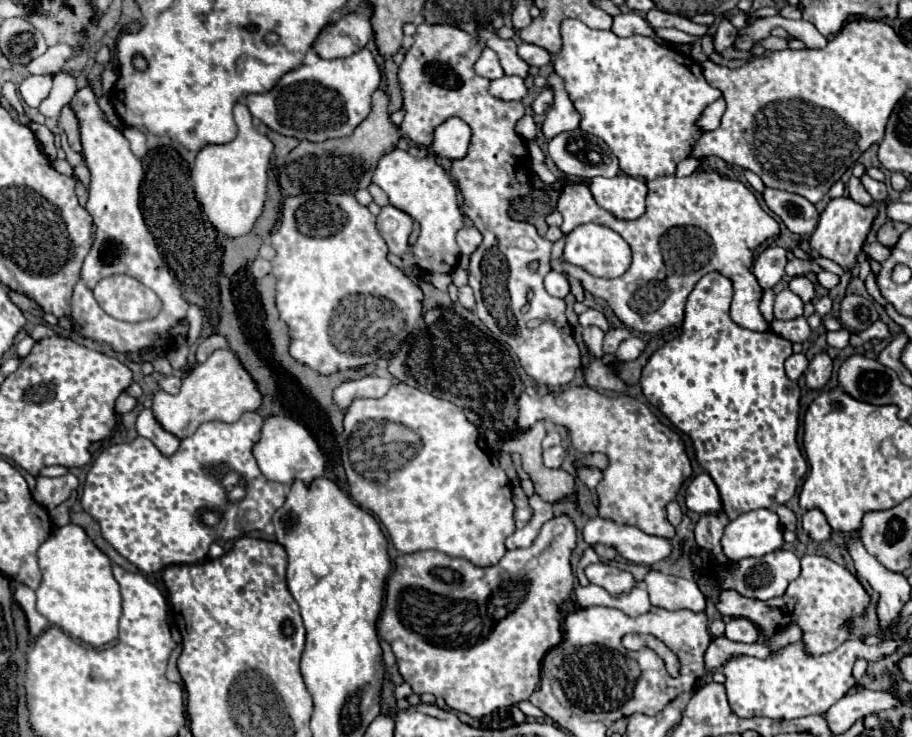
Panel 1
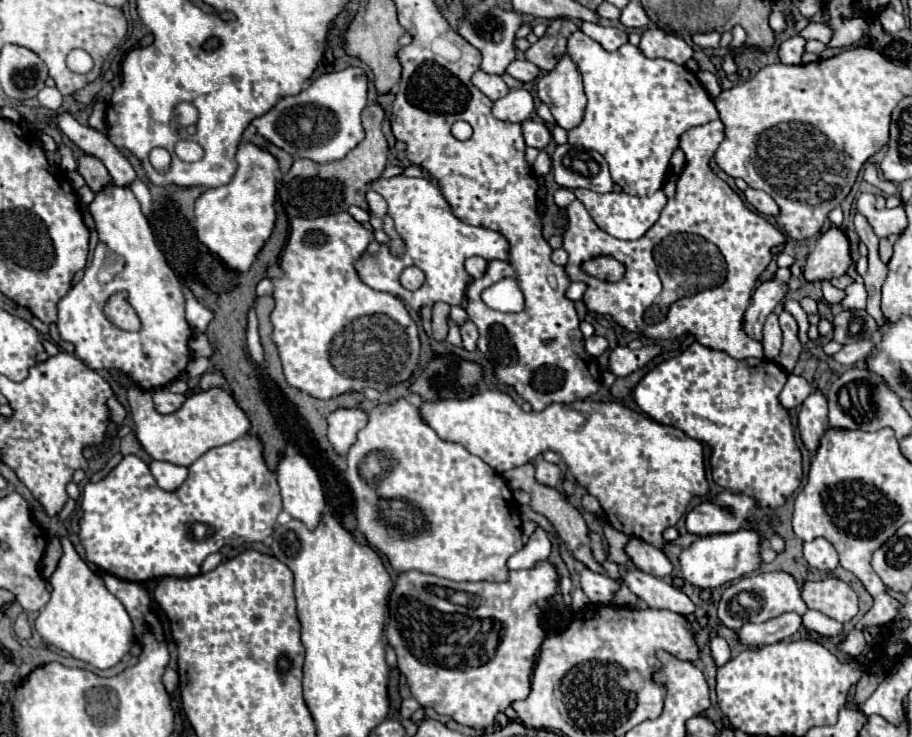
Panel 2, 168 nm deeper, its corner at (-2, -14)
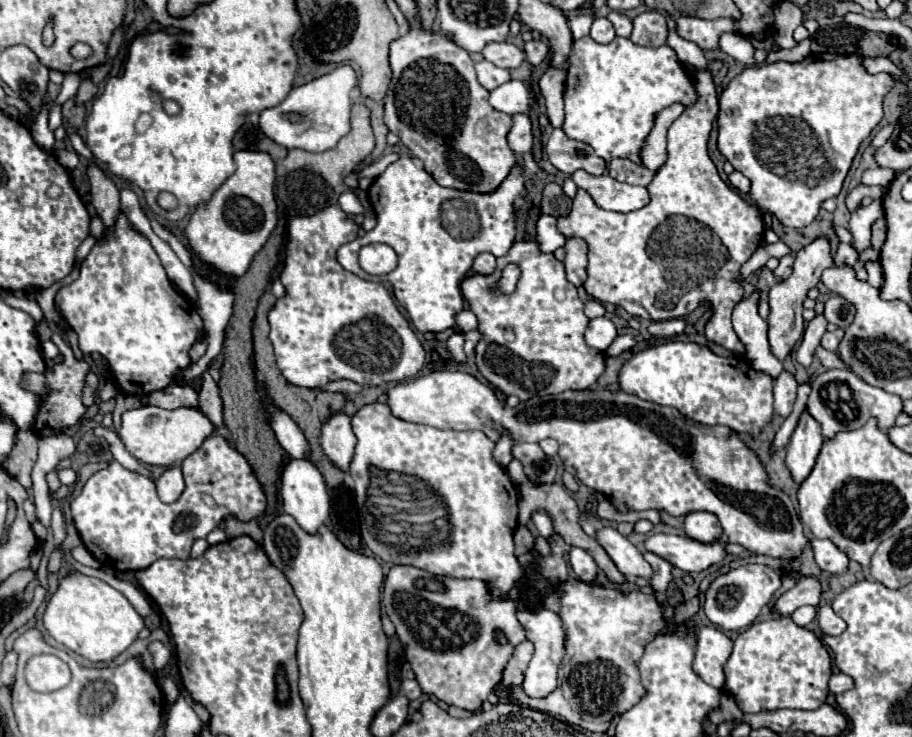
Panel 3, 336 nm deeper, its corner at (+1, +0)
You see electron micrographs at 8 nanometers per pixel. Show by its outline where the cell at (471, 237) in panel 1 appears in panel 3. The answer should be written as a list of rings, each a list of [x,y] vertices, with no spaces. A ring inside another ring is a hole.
[[[480,254],[476,260],[474,260],[474,272],[476,274],[492,274],[496,270],[496,258],[492,254]]]

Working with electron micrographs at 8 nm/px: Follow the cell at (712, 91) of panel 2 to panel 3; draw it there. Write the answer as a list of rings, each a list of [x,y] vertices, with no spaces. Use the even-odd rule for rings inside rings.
[[[696,72],[694,86],[698,98],[682,112],[680,118],[672,122],[668,130],[668,158],[646,186],[650,202],[634,212],[612,212],[596,206],[586,190],[578,190],[572,212],[566,218],[558,218],[558,228],[564,232],[564,236],[578,236],[588,244],[588,280],[584,282],[584,288],[592,298],[598,302],[616,304],[636,318],[648,318],[654,322],[682,318],[700,304],[708,302],[714,314],[706,324],[706,338],[732,352],[744,352],[744,346],[732,328],[730,316],[744,294],[738,280],[738,270],[760,246],[764,222],[756,208],[748,206],[726,182],[722,182],[714,162],[708,156],[706,144],[718,112],[718,100],[710,72]]]

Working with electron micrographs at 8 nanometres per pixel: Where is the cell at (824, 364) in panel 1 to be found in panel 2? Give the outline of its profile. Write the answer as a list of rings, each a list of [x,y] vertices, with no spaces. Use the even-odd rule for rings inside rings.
[[[815,388],[805,398],[799,410],[799,432],[809,452],[817,450],[819,438],[823,436],[825,428],[827,428],[827,398],[819,388]]]

